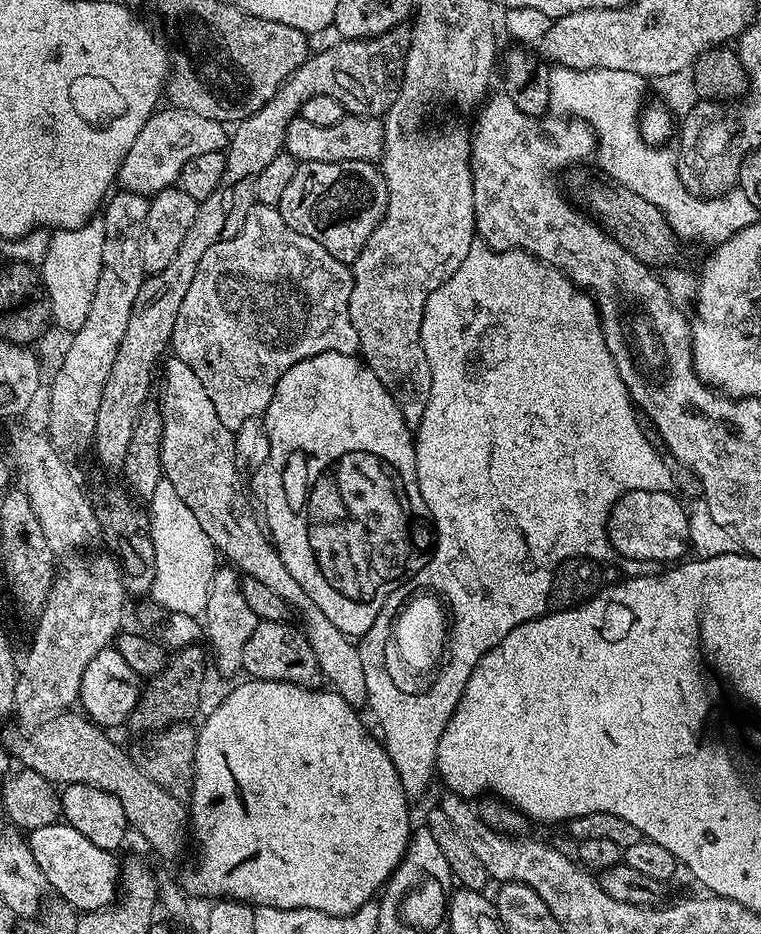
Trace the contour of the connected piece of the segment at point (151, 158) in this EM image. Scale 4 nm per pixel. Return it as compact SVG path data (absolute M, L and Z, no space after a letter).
M175 106L167 107L153 112L146 126L138 130L138 138L134 138L134 146L130 146L130 154L126 154L120 167L118 184L123 191L137 192L139 196L151 198L163 188L173 187L179 181L182 166L186 166L190 158L219 152L227 145L230 136L221 121L202 118L202 114Z

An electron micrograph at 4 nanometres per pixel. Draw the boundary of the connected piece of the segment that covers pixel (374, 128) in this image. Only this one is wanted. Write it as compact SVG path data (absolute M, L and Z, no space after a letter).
M346 114L334 126L314 126L299 118L286 126L284 151L289 152L297 162L354 162L355 160L381 159L386 133L383 123L374 116L353 116Z

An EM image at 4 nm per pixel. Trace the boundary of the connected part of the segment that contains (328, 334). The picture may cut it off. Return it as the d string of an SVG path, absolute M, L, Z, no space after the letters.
M255 203L234 238L226 238L202 254L198 274L194 274L190 290L186 290L178 322L174 322L171 351L175 359L186 362L198 374L198 382L206 386L206 394L210 394L222 426L235 430L242 422L263 417L282 374L298 361L323 352L341 352L347 356L359 353L358 330L350 322L351 289L349 265L334 258L314 238L298 234L298 230L284 221L279 207Z

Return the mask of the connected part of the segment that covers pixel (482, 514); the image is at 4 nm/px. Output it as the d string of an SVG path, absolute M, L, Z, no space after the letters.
M474 246L470 254L466 254L466 262L462 262L462 266L458 266L458 270L454 270L454 274L450 274L450 278L446 278L446 282L442 282L442 286L438 286L438 290L434 290L430 298L426 298L420 341L422 350L426 350L426 362L430 362L430 402L426 402L426 414L422 414L420 426L414 432L416 473L422 502L426 502L432 516L434 547L427 566L418 570L416 577L420 582L431 581L447 586L450 593L454 594L458 630L464 632L464 638L468 642L464 644L466 660L462 664L454 662L451 666L456 666L456 672L444 672L443 683L431 687L425 697L401 697L396 690L385 684L378 684L376 692L368 695L366 704L367 707L372 707L372 712L380 723L379 735L384 749L390 754L390 762L394 762L398 770L402 790L410 798L422 795L431 786L432 776L434 780L436 751L442 738L442 730L446 730L446 722L450 722L462 698L462 690L466 690L466 682L470 682L474 666L478 666L480 659L491 648L498 646L498 642L502 642L502 638L506 638L506 634L510 634L514 626L522 626L522 622L530 622L549 611L552 575L559 564L575 556L604 562L607 556L613 555L612 543L608 537L608 519L610 510L618 502L618 498L622 498L622 494L630 490L672 492L674 488L672 472L668 469L669 461L663 455L660 457L655 446L648 441L638 409L633 404L626 382L622 380L622 374L618 372L618 366L614 364L614 358L604 341L604 327L600 324L600 309L596 307L595 299L587 291L577 287L560 269L544 263L539 256L532 256L519 248L497 250L487 246Z

